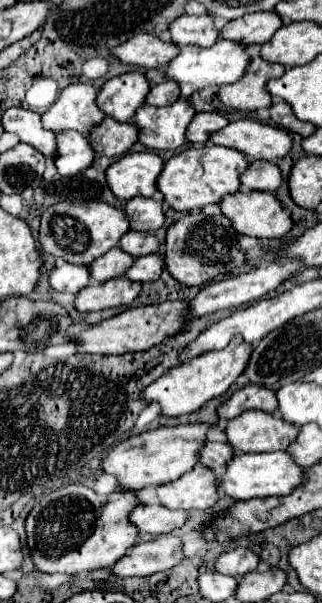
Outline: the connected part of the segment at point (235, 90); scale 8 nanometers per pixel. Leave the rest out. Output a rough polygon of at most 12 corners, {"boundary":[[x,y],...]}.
{"boundary":[[252,57],[242,81],[222,85],[218,99],[238,111],[270,107],[264,85],[284,65]]}

